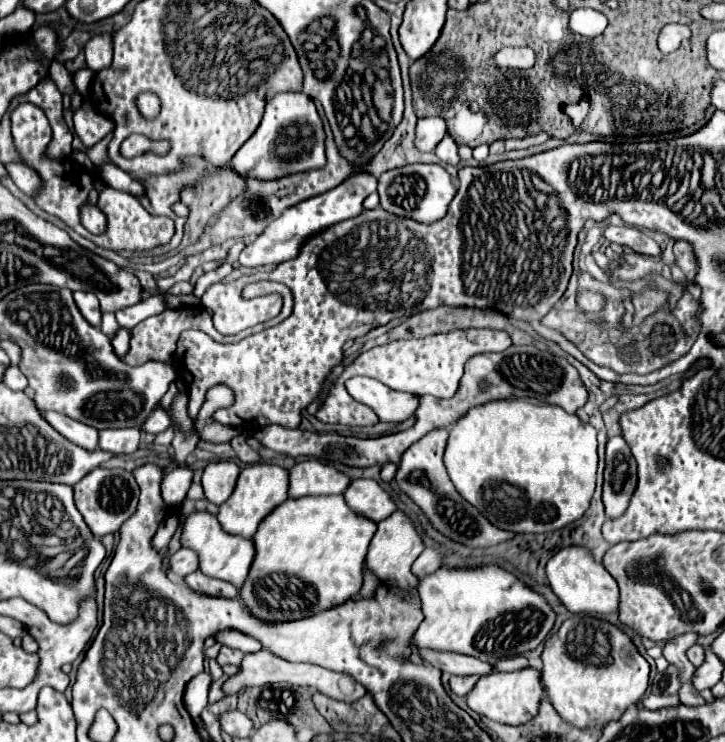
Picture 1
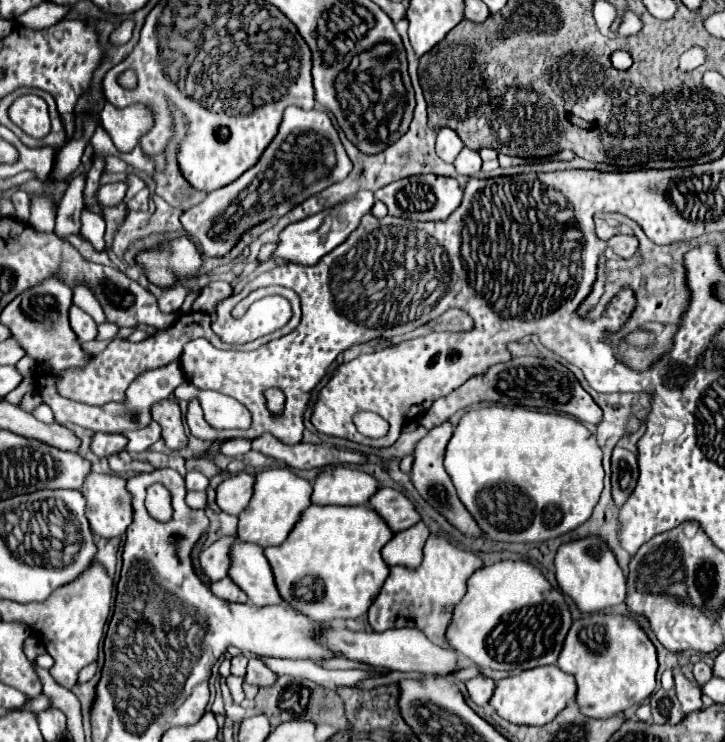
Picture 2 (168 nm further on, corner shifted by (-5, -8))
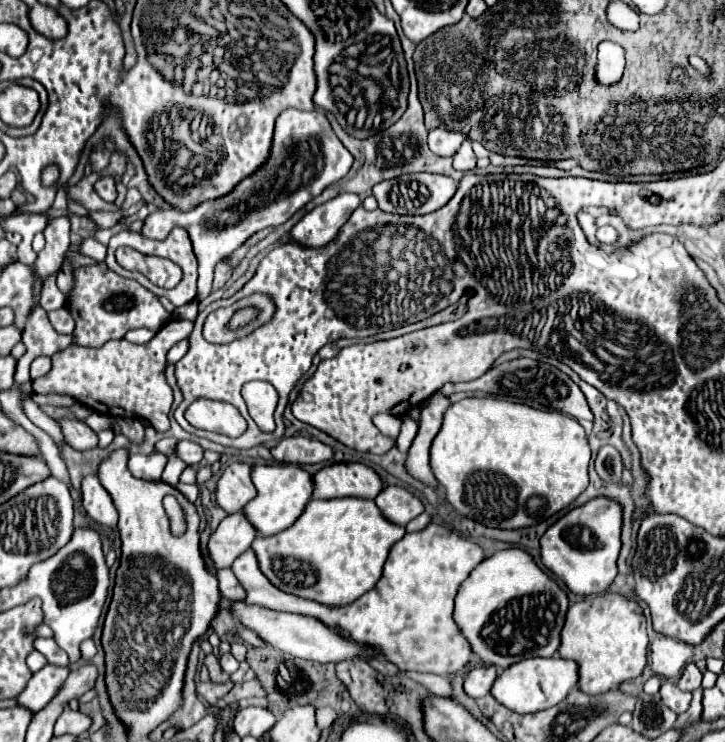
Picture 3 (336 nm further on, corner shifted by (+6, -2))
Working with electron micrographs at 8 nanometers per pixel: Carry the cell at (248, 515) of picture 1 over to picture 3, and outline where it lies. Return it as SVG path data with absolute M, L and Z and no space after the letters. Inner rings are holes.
M293 464L253 466L251 478L253 486L257 488L257 498L249 500L249 504L245 504L241 514L255 526L255 530L261 536L273 536L289 528L301 516L305 504L311 500L311 490L313 490L311 476L299 466Z

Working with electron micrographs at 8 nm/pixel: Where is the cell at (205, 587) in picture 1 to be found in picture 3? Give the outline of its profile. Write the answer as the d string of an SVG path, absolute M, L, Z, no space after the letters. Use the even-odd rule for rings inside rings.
M229 568L219 570L219 572L217 572L217 580L219 580L219 590L221 590L221 594L223 594L229 602L245 600L245 590L241 588L241 584L237 582L235 574L233 574Z

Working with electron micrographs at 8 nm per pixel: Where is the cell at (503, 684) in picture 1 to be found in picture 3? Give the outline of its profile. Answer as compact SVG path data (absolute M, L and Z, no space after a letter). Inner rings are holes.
M525 658L503 672L495 678L491 686L491 696L509 708L511 712L517 714L533 714L539 710L547 710L561 702L567 692L577 684L577 664L573 660L563 660L563 658Z

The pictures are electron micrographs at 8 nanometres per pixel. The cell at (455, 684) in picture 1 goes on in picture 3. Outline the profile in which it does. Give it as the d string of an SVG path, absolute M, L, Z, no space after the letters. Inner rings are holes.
M475 666L465 676L465 682L463 682L465 694L471 696L471 698L483 698L491 690L491 684L493 684L495 676L497 676L495 668L491 668L491 666Z

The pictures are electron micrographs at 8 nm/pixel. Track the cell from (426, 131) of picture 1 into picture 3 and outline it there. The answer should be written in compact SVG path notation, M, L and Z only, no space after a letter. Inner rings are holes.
M435 128L429 132L429 148L437 156L453 156L463 140L465 140L465 134L449 132L445 128Z

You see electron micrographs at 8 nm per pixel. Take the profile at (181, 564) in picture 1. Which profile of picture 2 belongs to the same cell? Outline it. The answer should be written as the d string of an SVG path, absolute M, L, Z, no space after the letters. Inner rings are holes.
M224 536L224 538L216 540L212 546L204 548L204 552L200 554L200 566L212 582L228 576L228 568L232 564L230 550L232 550L234 542L236 542L236 536Z

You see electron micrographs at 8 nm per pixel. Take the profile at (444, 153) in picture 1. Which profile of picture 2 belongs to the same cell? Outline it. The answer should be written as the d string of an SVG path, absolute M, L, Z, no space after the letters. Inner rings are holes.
M464 148L464 152L458 154L456 162L454 162L458 174L464 174L464 176L474 176L476 172L480 172L482 168L482 158L476 150L468 150Z

